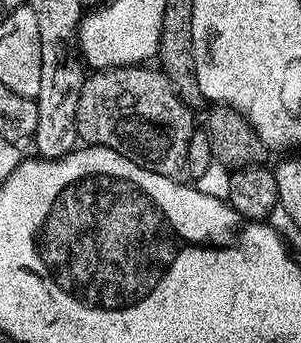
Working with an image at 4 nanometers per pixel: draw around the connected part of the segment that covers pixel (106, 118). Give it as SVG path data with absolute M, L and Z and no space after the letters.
M129 66L96 70L78 94L76 125L85 145L109 148L154 174L173 178L185 171L186 150L194 131L193 109L176 93L159 67Z

